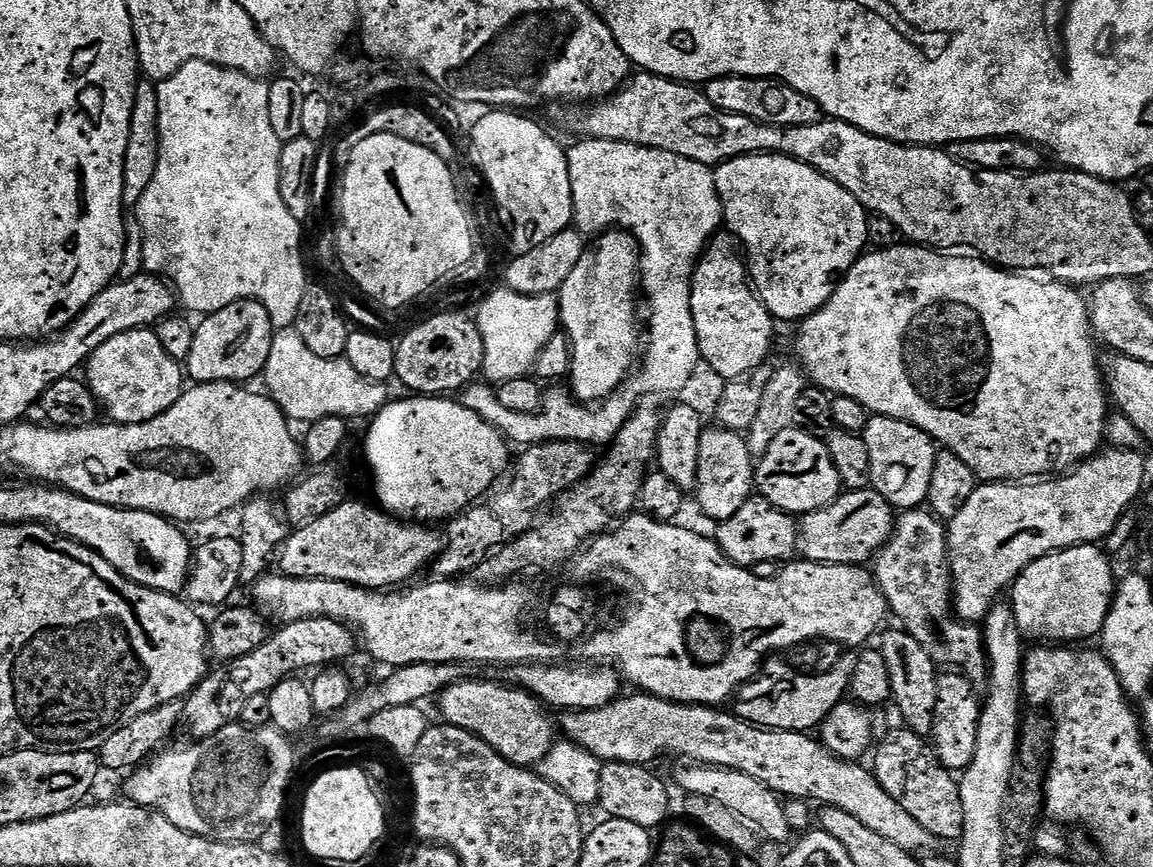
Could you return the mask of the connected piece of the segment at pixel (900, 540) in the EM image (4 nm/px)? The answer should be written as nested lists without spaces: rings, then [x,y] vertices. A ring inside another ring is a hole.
[[[904,510],[899,513],[896,521],[896,527],[892,529],[892,536],[884,543],[883,548],[876,553],[874,557],[874,575],[876,577],[876,584],[880,587],[880,593],[884,595],[884,600],[888,604],[891,615],[897,616],[901,620],[903,631],[909,632],[918,642],[922,642],[922,650],[926,650],[926,654],[930,654],[937,666],[943,666],[948,670],[955,670],[961,676],[965,676],[967,680],[974,686],[980,686],[987,681],[988,678],[988,655],[984,649],[984,634],[983,631],[975,623],[962,620],[956,614],[954,607],[954,577],[952,574],[952,567],[948,565],[948,533],[945,525],[931,511],[928,510]]]

